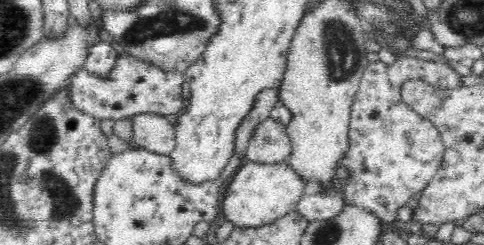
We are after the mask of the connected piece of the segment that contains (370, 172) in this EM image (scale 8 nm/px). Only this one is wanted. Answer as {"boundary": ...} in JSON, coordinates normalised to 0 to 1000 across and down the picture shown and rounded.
{"boundary":[[[820,233],[810,261],[781,241],[762,249],[725,437],[723,604],[698,669],[721,702],[715,747],[702,763],[715,837],[760,845],[793,914],[818,902],[822,849],[841,841],[851,792],[868,792],[911,682],[919,629],[901,510],[833,416],[833,335],[872,322],[893,347],[940,363],[955,351],[950,318],[926,261],[855,233]]]}

